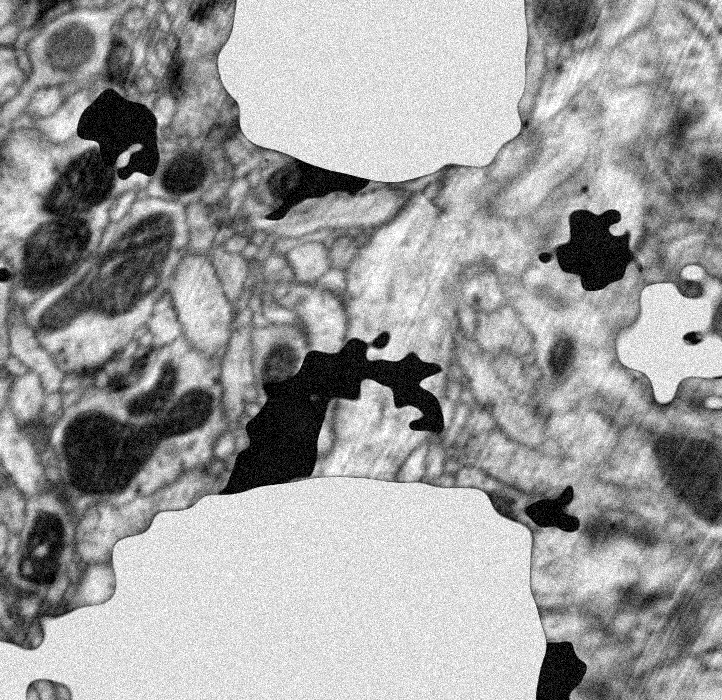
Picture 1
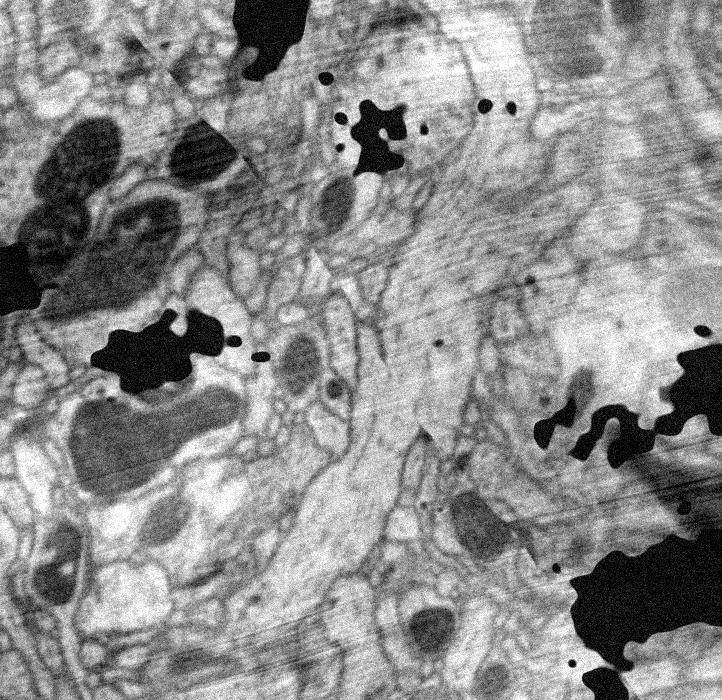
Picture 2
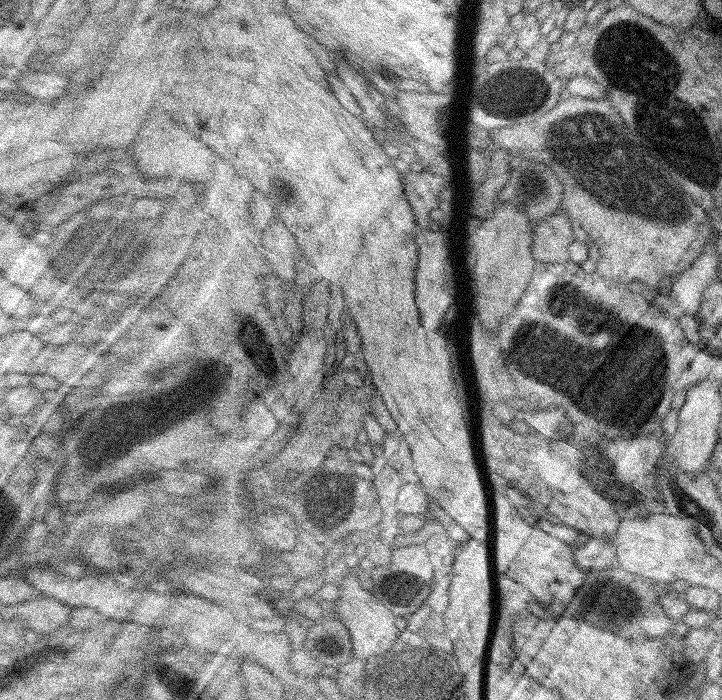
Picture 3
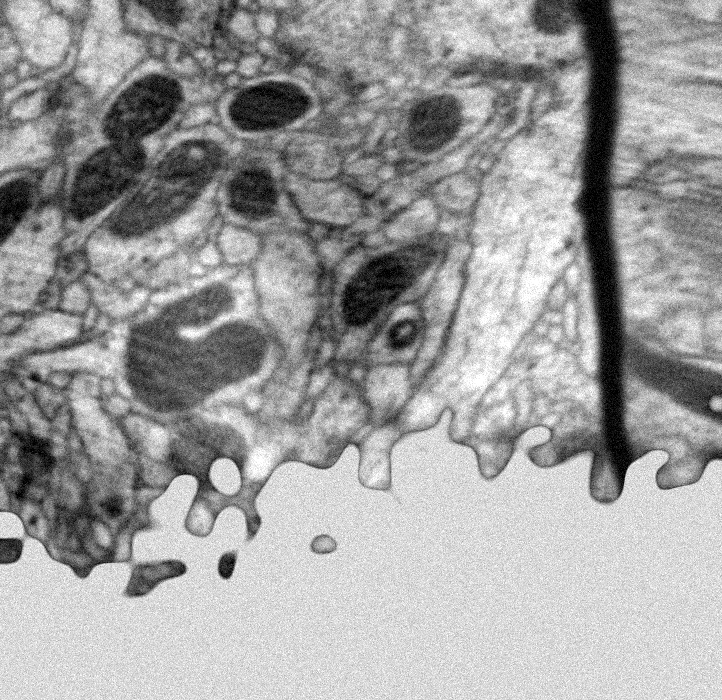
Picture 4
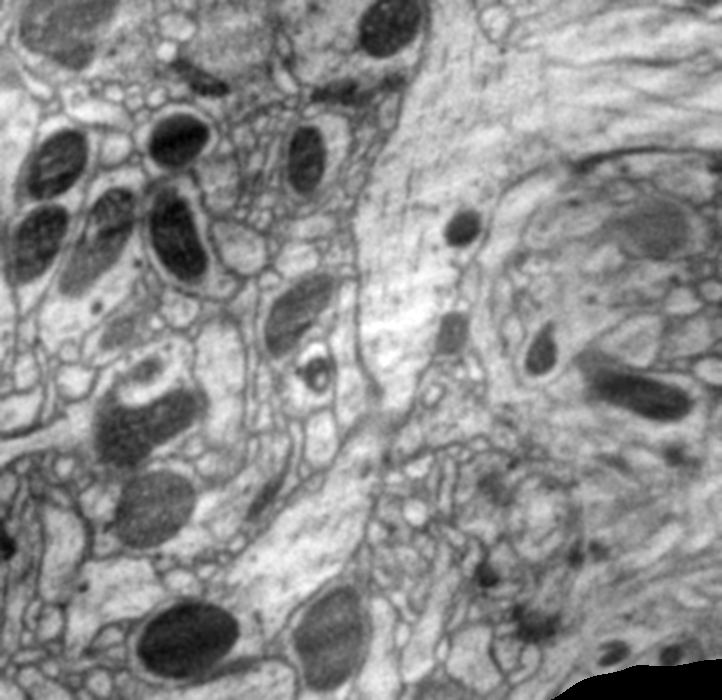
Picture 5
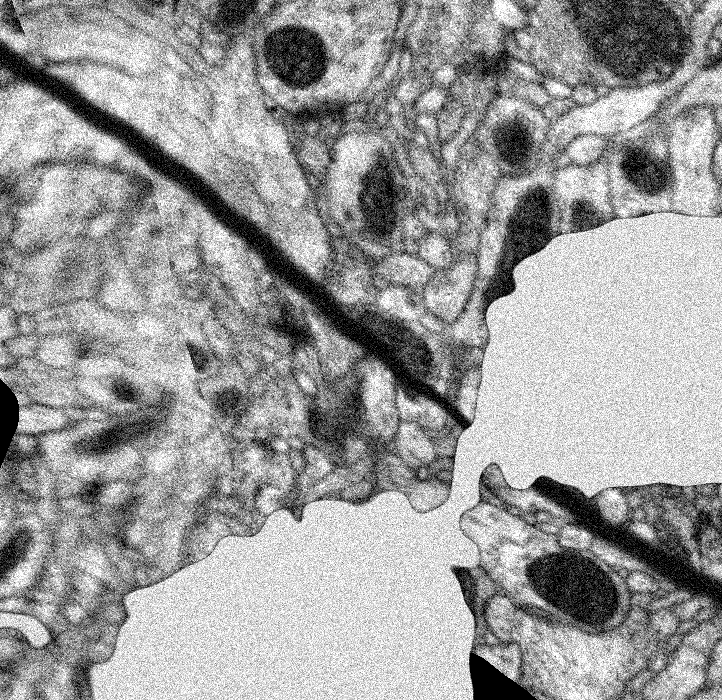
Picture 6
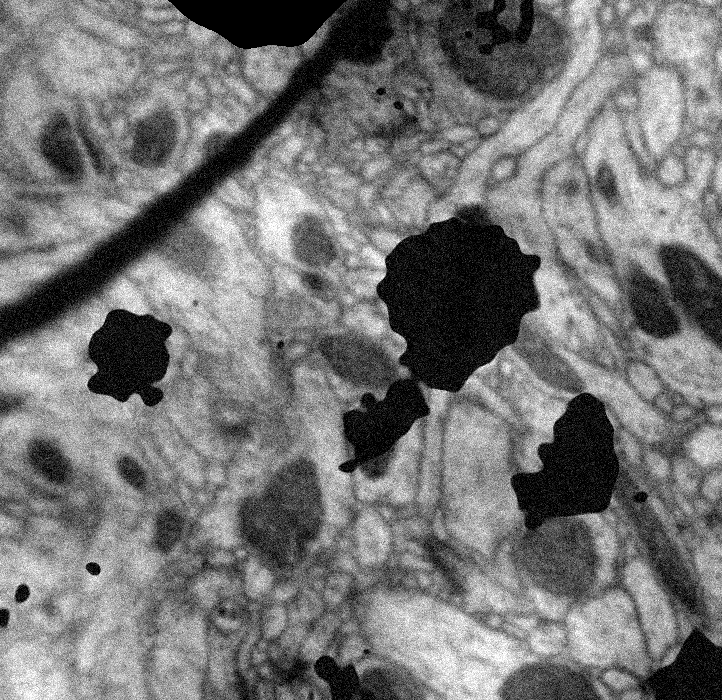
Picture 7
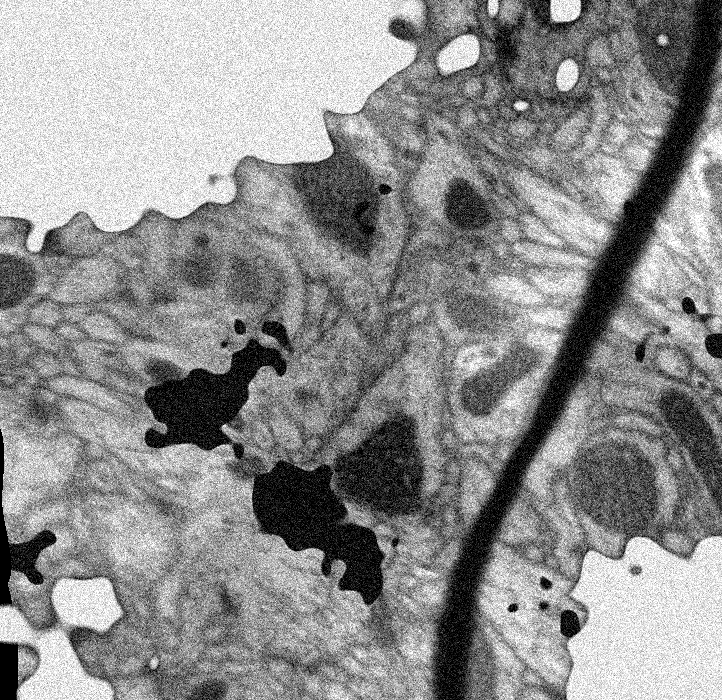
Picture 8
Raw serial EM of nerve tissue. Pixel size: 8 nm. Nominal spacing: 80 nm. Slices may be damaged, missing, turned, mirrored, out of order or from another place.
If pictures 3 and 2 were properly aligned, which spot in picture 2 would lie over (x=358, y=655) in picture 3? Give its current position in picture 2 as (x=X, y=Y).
(x=473, y=694)

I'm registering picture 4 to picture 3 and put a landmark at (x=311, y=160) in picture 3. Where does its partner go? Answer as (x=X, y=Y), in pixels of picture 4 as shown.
(x=566, y=174)

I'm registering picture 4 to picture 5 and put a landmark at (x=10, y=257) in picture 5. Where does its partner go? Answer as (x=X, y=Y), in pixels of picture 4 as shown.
(x=77, y=187)

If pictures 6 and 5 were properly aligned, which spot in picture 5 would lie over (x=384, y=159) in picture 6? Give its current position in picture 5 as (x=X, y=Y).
(x=304, y=142)

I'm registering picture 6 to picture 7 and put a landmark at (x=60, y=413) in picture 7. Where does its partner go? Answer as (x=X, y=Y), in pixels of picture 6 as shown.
(x=151, y=350)

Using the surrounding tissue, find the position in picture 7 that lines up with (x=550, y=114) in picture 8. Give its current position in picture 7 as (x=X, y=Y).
(x=365, y=147)

